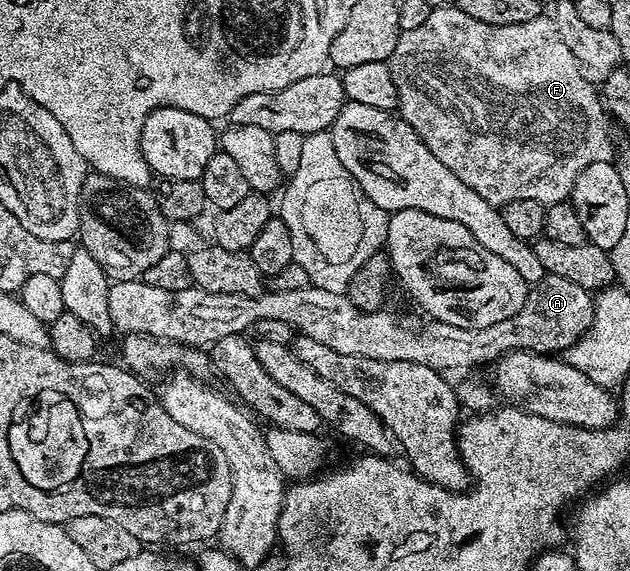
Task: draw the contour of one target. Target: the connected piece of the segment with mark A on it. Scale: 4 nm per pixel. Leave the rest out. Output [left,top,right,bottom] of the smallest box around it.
[109,274,594,373]

